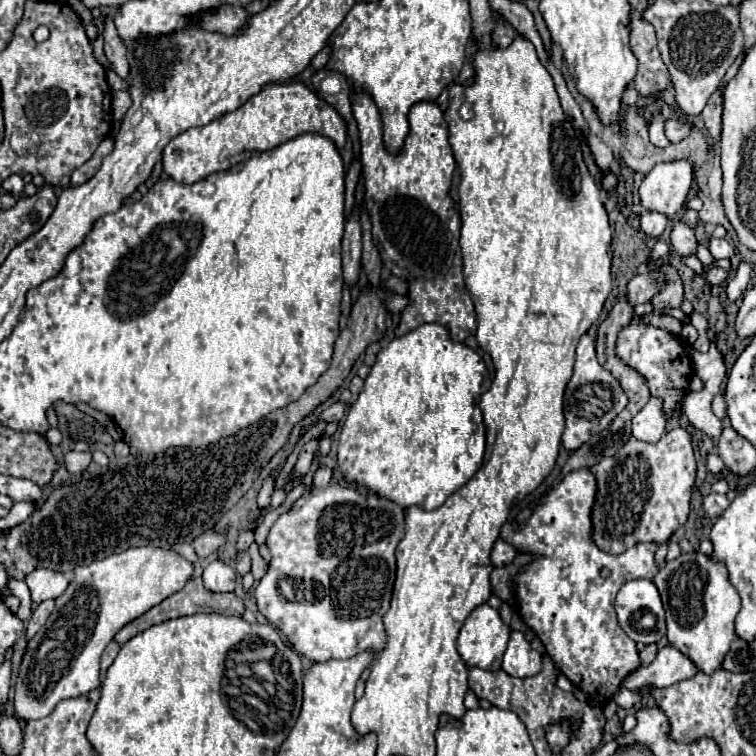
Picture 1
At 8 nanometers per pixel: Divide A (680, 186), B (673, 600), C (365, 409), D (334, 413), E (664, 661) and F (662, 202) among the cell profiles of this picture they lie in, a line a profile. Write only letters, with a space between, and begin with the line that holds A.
A F
B
C
D
E

